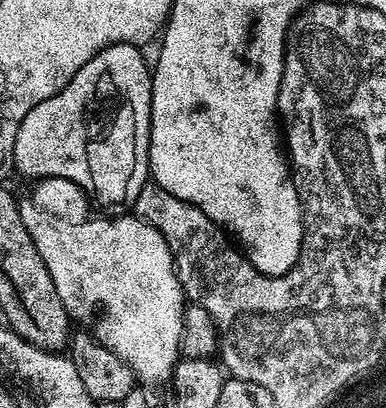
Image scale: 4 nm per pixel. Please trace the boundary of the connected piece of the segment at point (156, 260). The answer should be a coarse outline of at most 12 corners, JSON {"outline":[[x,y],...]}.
{"outline":[[19,201],[69,317],[144,386],[182,356],[186,297],[135,214],[62,221]]}

